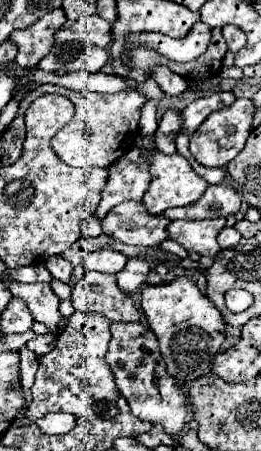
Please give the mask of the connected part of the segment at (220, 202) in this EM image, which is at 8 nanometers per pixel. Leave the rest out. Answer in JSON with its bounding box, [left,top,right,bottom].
[164,184,240,220]

